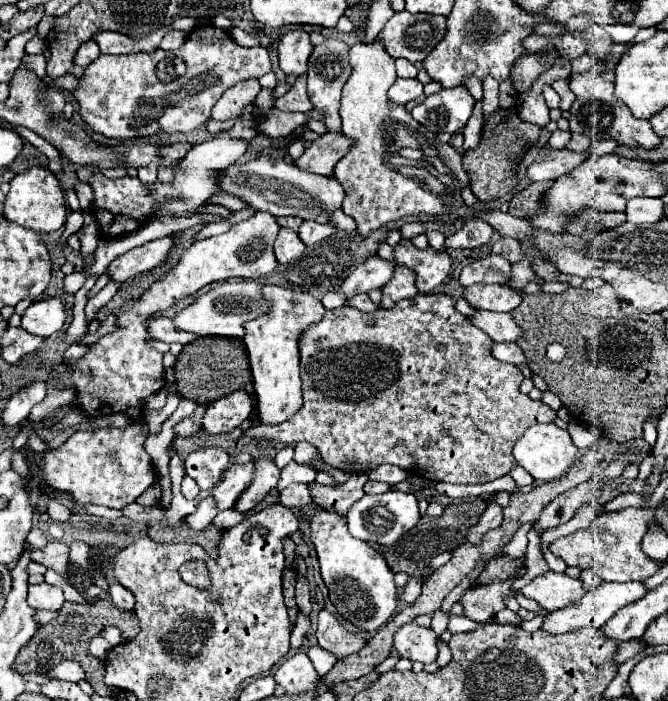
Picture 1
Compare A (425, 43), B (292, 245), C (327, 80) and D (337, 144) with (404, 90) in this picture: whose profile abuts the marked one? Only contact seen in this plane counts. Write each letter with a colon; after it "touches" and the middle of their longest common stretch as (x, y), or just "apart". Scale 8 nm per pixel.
A: apart
B: apart
C: apart
D: apart

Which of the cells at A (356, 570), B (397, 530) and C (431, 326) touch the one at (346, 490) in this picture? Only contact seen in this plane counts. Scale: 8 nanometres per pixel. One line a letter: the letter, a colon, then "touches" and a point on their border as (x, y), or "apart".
A: touches (331, 512)
B: touches (352, 505)
C: touches (358, 473)

